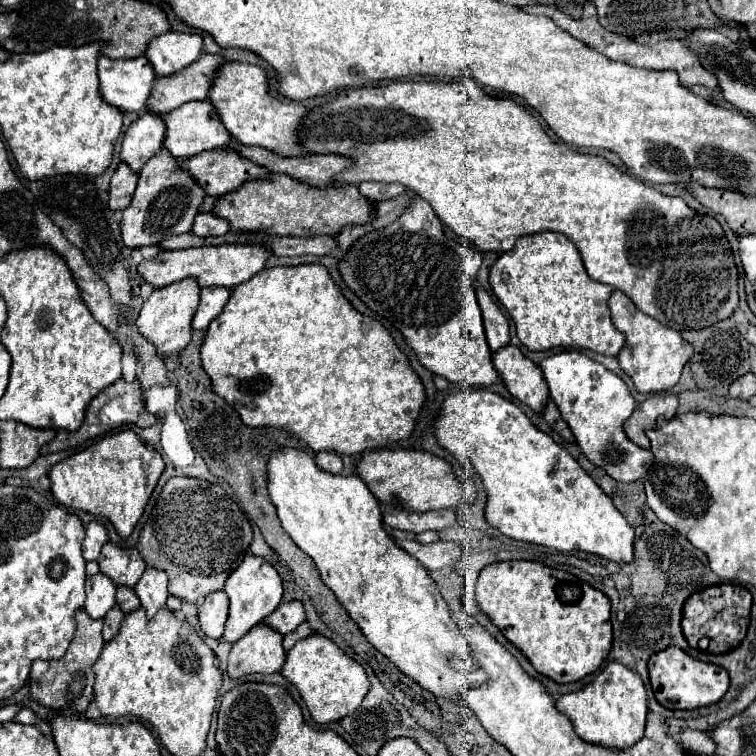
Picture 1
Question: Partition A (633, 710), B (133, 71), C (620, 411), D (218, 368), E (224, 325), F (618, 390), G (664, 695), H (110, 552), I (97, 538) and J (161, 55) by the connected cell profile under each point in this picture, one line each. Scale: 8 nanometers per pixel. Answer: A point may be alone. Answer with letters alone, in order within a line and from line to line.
A
B
C F
D E
G
H
I
J

